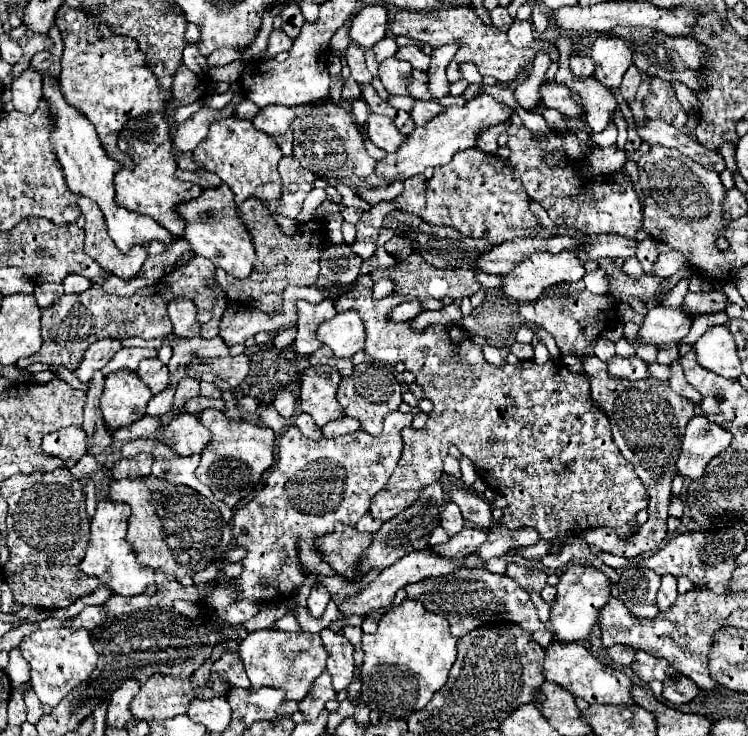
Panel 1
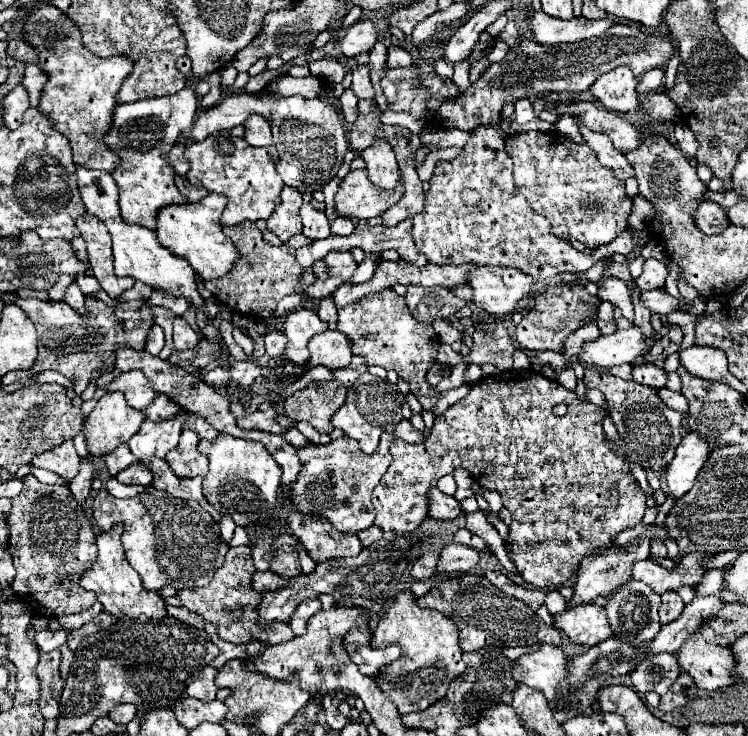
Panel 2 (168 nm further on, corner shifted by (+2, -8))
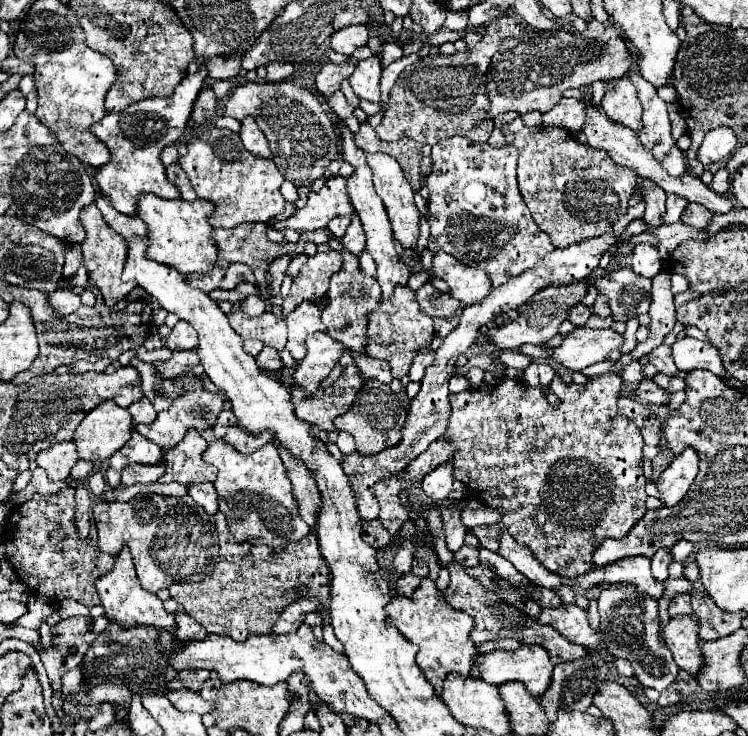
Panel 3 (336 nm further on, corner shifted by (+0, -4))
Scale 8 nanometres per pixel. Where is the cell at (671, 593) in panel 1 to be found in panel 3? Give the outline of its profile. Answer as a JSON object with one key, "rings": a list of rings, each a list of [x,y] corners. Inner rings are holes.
{"rings":[[[677,594],[671,604],[669,604],[669,614],[671,616],[679,616],[679,614],[693,614],[691,602],[689,602],[689,594]]]}

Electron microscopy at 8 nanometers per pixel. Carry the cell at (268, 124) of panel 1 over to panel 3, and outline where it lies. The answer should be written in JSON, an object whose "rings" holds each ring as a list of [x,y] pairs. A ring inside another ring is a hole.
{"rings":[[[245,118],[241,122],[241,130],[239,130],[239,136],[241,136],[241,142],[245,146],[247,152],[251,152],[253,156],[259,156],[259,158],[271,158],[271,150],[269,150],[269,144],[267,144],[267,138],[263,136],[263,132],[259,130],[257,122],[251,120],[251,118]]]}

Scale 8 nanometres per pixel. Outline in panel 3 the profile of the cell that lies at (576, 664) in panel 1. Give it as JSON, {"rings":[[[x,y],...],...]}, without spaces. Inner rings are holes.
{"rings":[[[519,646],[517,650],[499,650],[497,648],[493,652],[487,652],[487,654],[479,656],[481,680],[485,680],[487,684],[493,684],[493,686],[517,680],[517,682],[523,682],[525,688],[533,696],[541,696],[547,690],[547,684],[551,682],[551,672],[553,672],[551,658],[539,646]]]}

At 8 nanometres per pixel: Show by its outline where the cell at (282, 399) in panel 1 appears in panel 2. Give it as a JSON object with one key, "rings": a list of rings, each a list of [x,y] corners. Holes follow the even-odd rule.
{"rings":[[[269,408],[269,410],[263,410],[263,412],[253,412],[249,416],[243,416],[239,418],[239,426],[243,430],[265,430],[265,432],[273,432],[273,434],[283,434],[285,428],[277,422],[277,410],[275,408]]]}

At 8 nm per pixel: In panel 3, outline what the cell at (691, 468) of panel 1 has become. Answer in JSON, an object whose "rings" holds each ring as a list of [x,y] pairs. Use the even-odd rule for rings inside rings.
{"rings":[[[687,448],[655,480],[663,506],[675,506],[689,492],[689,486],[697,476],[697,460],[693,448]]]}

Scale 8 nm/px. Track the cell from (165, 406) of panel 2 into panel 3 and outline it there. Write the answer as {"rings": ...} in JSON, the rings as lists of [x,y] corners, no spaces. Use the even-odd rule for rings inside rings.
{"rings":[[[147,398],[137,400],[135,404],[131,404],[129,412],[131,412],[131,418],[133,418],[135,426],[137,424],[151,424],[157,418],[157,412],[151,408],[151,402]]]}

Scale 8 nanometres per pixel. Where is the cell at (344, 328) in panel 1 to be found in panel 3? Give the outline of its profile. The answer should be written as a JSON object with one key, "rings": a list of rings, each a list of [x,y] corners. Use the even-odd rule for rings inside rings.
{"rings":[[[315,332],[307,336],[305,344],[307,344],[307,356],[299,362],[293,378],[299,388],[311,394],[329,376],[331,368],[339,362],[341,352],[345,348],[337,340],[331,340],[331,336],[327,336],[325,332]]]}

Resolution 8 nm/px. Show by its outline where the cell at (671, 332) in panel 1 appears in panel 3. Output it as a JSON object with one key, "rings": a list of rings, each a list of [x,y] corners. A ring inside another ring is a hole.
{"rings":[[[575,328],[563,342],[553,350],[551,358],[565,366],[567,370],[583,370],[595,362],[607,358],[607,354],[623,344],[623,336],[607,330],[591,330],[591,328]]]}

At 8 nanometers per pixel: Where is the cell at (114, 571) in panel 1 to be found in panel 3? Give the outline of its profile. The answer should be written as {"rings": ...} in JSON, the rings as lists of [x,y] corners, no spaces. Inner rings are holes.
{"rings":[[[123,548],[121,554],[115,560],[115,568],[107,574],[101,576],[97,580],[97,592],[101,596],[103,608],[105,608],[105,616],[113,622],[119,624],[123,628],[133,628],[133,626],[153,626],[157,630],[167,630],[167,632],[175,632],[175,616],[165,612],[163,602],[141,588],[137,574],[135,574],[135,566],[133,566],[133,556],[129,552],[129,548]]]}

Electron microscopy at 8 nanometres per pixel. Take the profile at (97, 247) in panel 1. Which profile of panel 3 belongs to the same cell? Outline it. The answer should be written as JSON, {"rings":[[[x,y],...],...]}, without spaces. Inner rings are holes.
{"rings":[[[89,204],[83,208],[83,212],[79,214],[79,220],[87,232],[85,242],[81,244],[83,248],[83,266],[87,268],[95,288],[99,290],[99,294],[103,296],[107,306],[115,306],[119,300],[123,300],[137,284],[135,282],[123,282],[121,280],[121,272],[123,266],[127,262],[127,242],[121,234],[117,234],[113,228],[107,226],[107,222],[103,220],[99,208],[95,204]]]}

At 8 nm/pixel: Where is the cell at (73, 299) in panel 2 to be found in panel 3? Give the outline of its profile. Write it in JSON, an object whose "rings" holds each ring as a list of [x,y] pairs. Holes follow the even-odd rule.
{"rings":[[[55,290],[53,294],[47,296],[51,308],[55,308],[57,312],[65,314],[73,314],[79,306],[81,306],[81,298],[77,294],[73,294],[73,290]]]}

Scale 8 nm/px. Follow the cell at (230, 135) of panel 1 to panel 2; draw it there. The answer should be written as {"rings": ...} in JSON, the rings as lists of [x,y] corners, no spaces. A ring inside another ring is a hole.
{"rings":[[[219,130],[207,136],[203,142],[189,144],[185,148],[185,156],[191,164],[191,170],[187,174],[187,180],[191,184],[227,196],[227,210],[221,216],[221,222],[225,226],[235,226],[245,220],[267,220],[273,214],[279,192],[283,188],[283,180],[265,148],[249,146],[243,138],[231,136],[229,130]]]}

